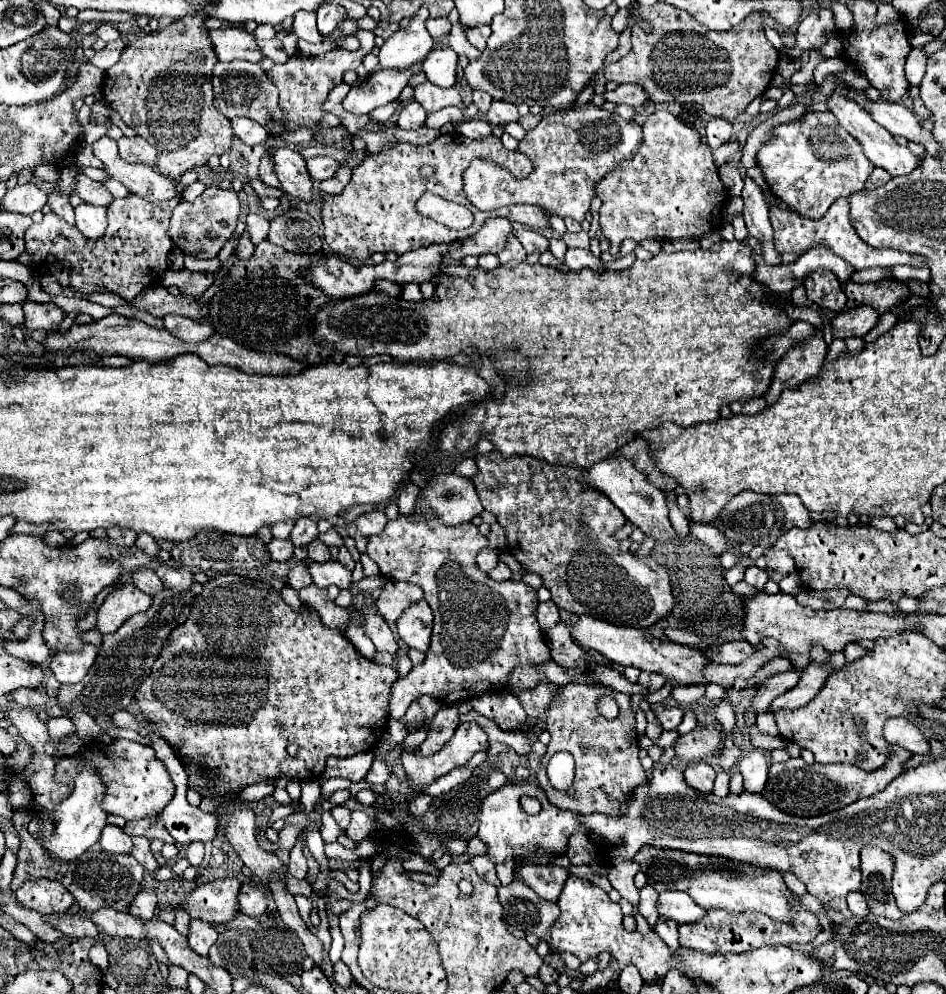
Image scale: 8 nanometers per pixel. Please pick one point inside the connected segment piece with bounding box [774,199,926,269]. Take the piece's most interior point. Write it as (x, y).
(834, 228)

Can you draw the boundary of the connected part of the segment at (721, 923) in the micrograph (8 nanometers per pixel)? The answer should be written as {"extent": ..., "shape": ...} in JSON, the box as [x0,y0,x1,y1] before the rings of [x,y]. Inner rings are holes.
{"extent":[680,901,820,953],"shape":[[[794,901],[792,915],[794,915],[794,923],[786,925],[758,913],[730,915],[728,911],[722,911],[722,909],[710,909],[708,915],[698,923],[680,925],[680,945],[696,951],[710,951],[710,953],[742,953],[742,951],[758,949],[762,945],[790,945],[790,943],[814,941],[814,937],[820,933],[818,917],[806,911],[798,901]]]}

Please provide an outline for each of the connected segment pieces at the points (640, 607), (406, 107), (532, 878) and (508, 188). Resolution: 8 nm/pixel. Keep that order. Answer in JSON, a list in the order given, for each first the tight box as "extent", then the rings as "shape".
[{"extent":[472,451,674,629],"shape":[[[498,451],[476,457],[478,475],[472,479],[486,511],[498,517],[498,523],[506,529],[508,545],[506,549],[516,557],[516,561],[532,573],[540,573],[544,587],[550,589],[554,603],[572,615],[590,615],[606,623],[648,629],[660,619],[664,619],[674,605],[674,593],[670,585],[670,573],[652,555],[636,559],[632,553],[620,553],[618,541],[612,537],[616,529],[626,523],[626,517],[606,495],[596,489],[584,489],[580,481],[582,471],[578,467],[550,465],[536,457],[514,455],[510,459],[502,457]]]},{"extent":[398,101,426,129],"shape":[[[408,101],[402,105],[402,111],[398,115],[398,127],[402,129],[420,129],[422,119],[426,119],[424,107],[418,105],[418,101]]]},{"extent":[518,865,568,901],"shape":[[[524,865],[518,869],[518,877],[546,901],[558,901],[568,875],[568,869],[556,865]]]},{"extent":[494,103,642,223],"shape":[[[586,103],[580,109],[558,111],[552,115],[546,115],[534,129],[526,133],[526,137],[518,145],[522,153],[534,159],[534,171],[526,179],[520,179],[518,183],[504,185],[502,193],[494,193],[494,209],[506,207],[510,203],[530,203],[530,205],[540,205],[546,211],[562,219],[572,217],[574,221],[582,223],[590,209],[592,199],[596,197],[598,181],[606,173],[610,173],[620,161],[632,159],[634,153],[640,149],[640,145],[642,145],[642,127],[640,125],[636,125],[634,121],[626,121],[620,115],[616,115],[614,111],[606,111],[592,103]]]}]

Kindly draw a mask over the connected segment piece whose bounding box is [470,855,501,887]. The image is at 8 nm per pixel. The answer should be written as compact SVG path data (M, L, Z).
M474 856L470 859L470 865L476 869L476 873L484 879L484 881L488 881L488 883L492 883L492 885L496 885L496 887L501 886L501 882L498 881L498 877L496 877L496 865L494 863L490 863L490 859L483 856Z

